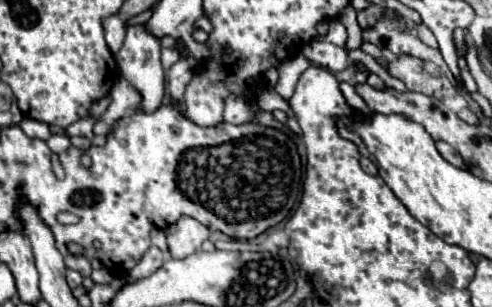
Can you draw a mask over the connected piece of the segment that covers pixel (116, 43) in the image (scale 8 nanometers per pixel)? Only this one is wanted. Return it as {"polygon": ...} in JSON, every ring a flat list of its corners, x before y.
{"polygon":[[108,16,104,20,104,30,106,30,106,44,112,50,112,54,116,54,124,44,126,24,118,16]]}

